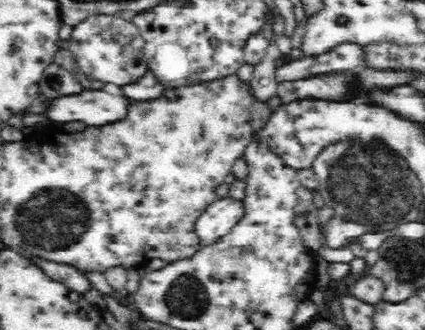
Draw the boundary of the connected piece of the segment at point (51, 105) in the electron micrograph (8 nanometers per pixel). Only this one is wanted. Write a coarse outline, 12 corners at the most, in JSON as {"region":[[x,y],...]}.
{"region":[[103,90],[48,99],[46,117],[104,125],[123,118],[126,98]]}

